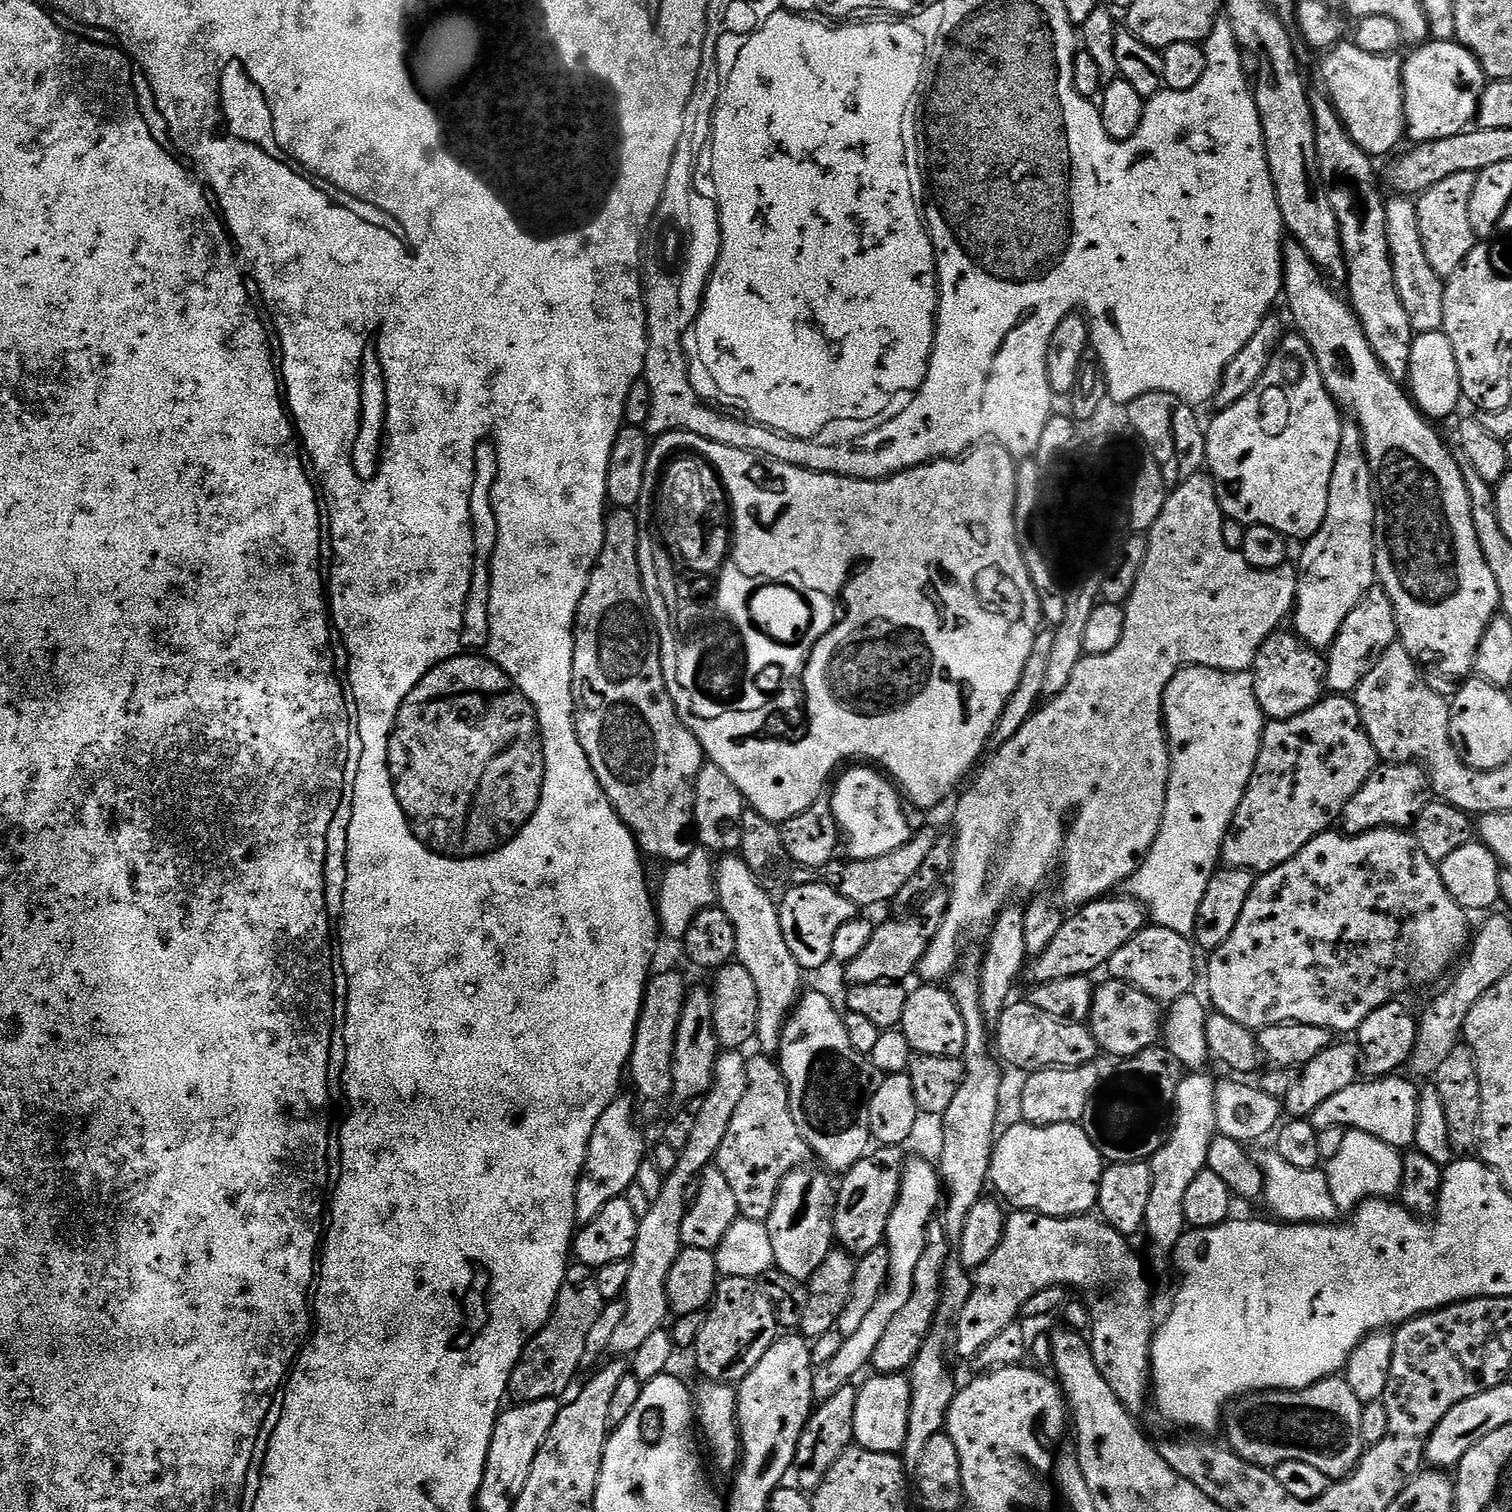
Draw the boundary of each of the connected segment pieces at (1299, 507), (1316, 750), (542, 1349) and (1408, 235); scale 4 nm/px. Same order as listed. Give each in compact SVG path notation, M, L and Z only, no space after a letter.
M1299 334L1285 335L1284 341L1270 358L1270 366L1266 366L1266 370L1254 386L1254 390L1250 390L1250 394L1246 394L1246 398L1242 398L1242 402L1234 402L1229 408L1217 411L1215 414L1217 416L1213 418L1212 425L1207 425L1206 428L1206 468L1216 484L1216 497L1225 517L1236 520L1245 526L1261 524L1267 528L1273 528L1281 532L1285 538L1291 538L1293 541L1296 539L1300 540L1299 542L1306 542L1311 536L1318 534L1318 530L1326 518L1326 506L1330 498L1330 474L1334 474L1334 458L1338 458L1342 412L1326 390L1326 382L1322 382L1322 370L1318 368L1318 358L1314 356L1314 350L1310 348L1307 341Z
M1328 694L1324 699L1306 710L1302 714L1298 714L1294 718L1286 718L1285 720L1268 720L1264 726L1264 733L1260 739L1260 753L1256 759L1256 765L1252 771L1250 782L1246 786L1246 794L1242 798L1242 802L1238 806L1238 810L1232 819L1232 825L1228 828L1228 833L1224 839L1224 845L1220 851L1220 859L1227 867L1230 868L1246 868L1253 874L1263 874L1274 870L1278 866L1282 866L1290 858L1294 858L1308 845L1315 836L1321 836L1323 832L1329 831L1333 827L1332 824L1341 819L1344 815L1344 807L1346 802L1350 802L1350 798L1354 798L1354 794L1358 794L1358 790L1362 790L1362 786L1370 778L1370 774L1378 767L1378 757L1374 746L1370 742L1370 738L1364 729L1364 723L1360 717L1360 711L1356 705L1355 699L1349 698L1344 694Z
M573 1263L564 1275L550 1318L522 1350L510 1374L508 1396L514 1398L516 1404L563 1397L562 1394L571 1386L576 1371L584 1364L586 1337L594 1327L594 1322L598 1322L605 1303L601 1292L598 1291L595 1271L585 1264Z
M1393 195L1385 203L1386 236L1390 242L1390 254L1394 266L1394 278L1398 286L1398 296L1410 317L1413 333L1439 332L1444 327L1446 302L1444 301L1445 277L1440 276L1430 264L1422 244L1422 230L1418 230L1418 210L1416 200L1410 196Z

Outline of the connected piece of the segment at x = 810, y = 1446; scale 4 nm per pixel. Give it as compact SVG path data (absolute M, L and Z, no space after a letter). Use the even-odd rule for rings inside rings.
M855 1383L842 1386L830 1394L830 1398L819 1401L812 1409L812 1417L802 1430L802 1438L798 1438L794 1480L803 1491L811 1494L826 1478L830 1466L838 1462L841 1454L854 1444L854 1406L858 1406L858 1388Z

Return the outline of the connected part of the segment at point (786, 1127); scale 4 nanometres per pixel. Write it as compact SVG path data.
M749 1055L746 1066L746 1095L730 1120L730 1130L718 1146L714 1166L722 1170L738 1202L740 1216L746 1220L767 1221L774 1210L780 1184L791 1172L809 1163L810 1149L806 1138L794 1122L788 1101L788 1084L780 1074L779 1063L771 1056Z

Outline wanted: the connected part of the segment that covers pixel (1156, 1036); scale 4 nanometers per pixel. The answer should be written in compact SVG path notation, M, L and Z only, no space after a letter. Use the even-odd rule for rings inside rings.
M1105 979L1105 984L1092 993L1090 1027L1101 1053L1109 1052L1115 1058L1137 1056L1153 1047L1162 1036L1162 1005L1160 1001L1142 994L1120 980Z

